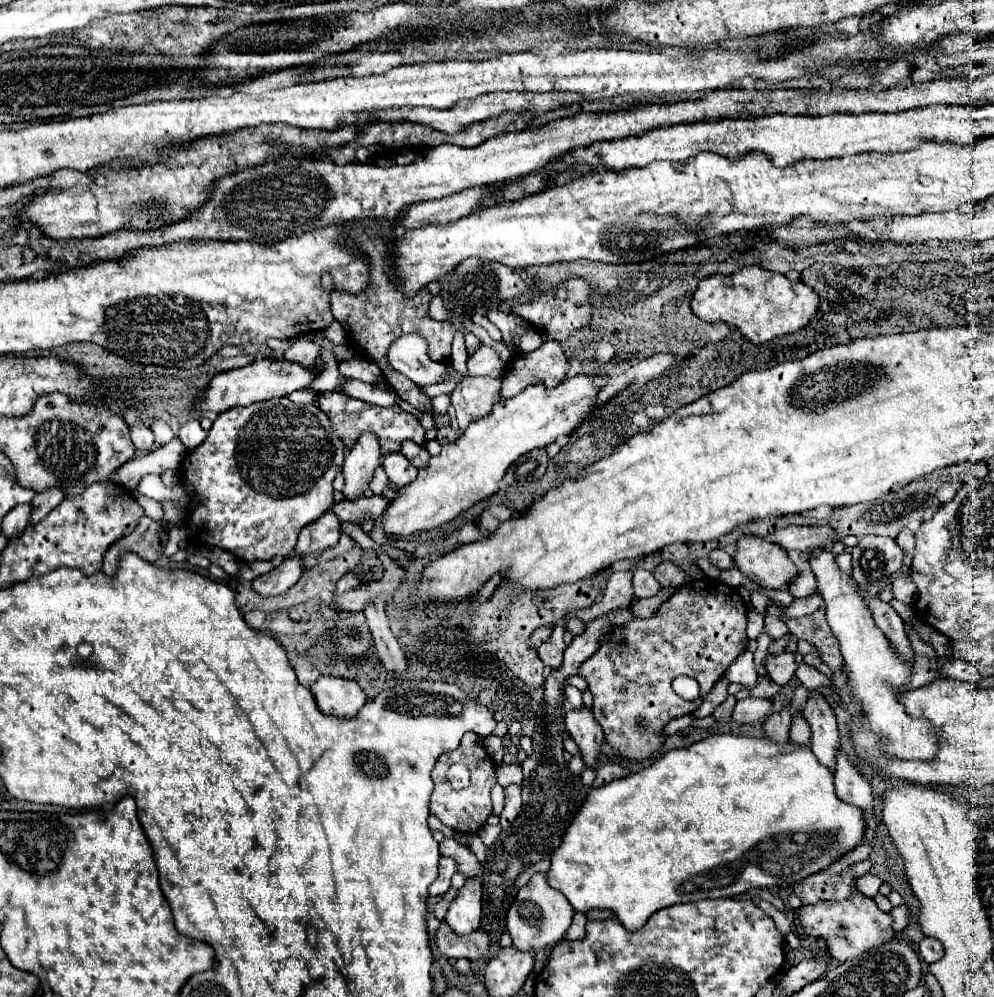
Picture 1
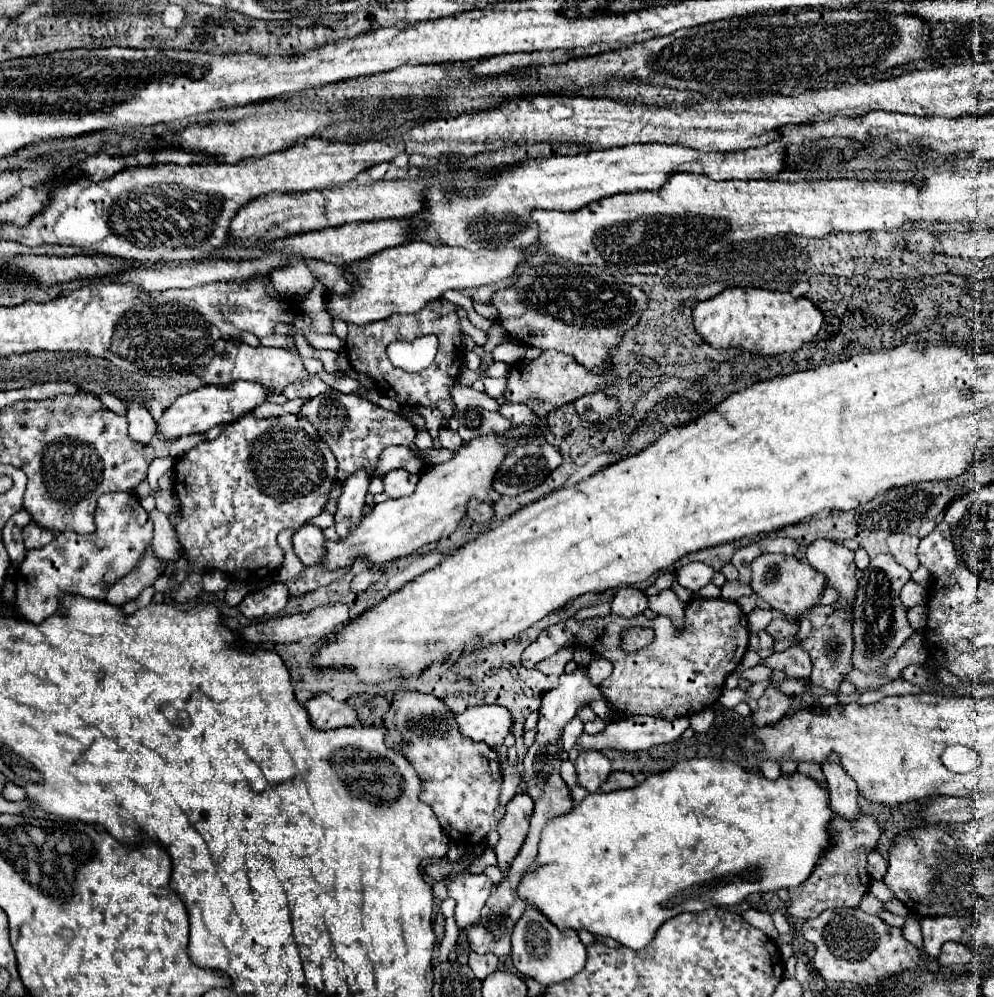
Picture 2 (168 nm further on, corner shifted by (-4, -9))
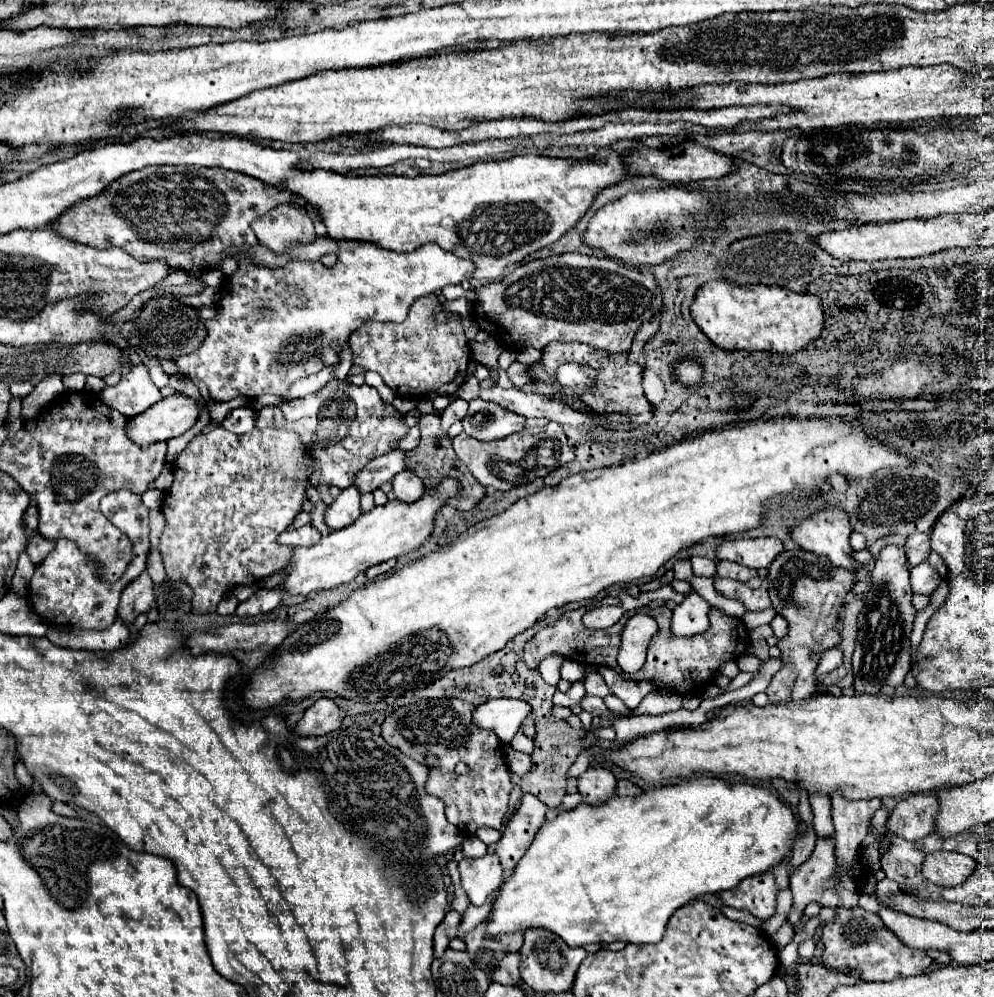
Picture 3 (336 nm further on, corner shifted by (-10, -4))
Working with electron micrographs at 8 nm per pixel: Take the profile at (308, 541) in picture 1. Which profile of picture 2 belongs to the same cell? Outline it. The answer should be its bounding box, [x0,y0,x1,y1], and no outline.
[293,524,325,566]

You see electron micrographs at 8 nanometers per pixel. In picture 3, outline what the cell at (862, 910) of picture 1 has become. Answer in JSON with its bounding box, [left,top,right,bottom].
[821,907,933,981]

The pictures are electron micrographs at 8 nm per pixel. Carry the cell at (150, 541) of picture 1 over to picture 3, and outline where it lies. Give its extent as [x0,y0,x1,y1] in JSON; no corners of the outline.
[117,573,155,625]

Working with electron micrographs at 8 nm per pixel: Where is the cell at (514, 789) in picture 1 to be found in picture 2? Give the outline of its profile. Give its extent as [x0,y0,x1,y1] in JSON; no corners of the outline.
[495,794,533,872]

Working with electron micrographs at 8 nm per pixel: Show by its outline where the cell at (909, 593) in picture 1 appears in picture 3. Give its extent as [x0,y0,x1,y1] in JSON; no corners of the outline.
[911,563,941,595]

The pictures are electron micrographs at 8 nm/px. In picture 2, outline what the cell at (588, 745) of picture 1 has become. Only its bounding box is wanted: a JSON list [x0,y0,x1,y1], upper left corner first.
[575,750,613,794]

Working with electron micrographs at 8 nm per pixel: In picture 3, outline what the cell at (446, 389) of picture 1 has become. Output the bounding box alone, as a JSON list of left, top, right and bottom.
[281,477,461,595]

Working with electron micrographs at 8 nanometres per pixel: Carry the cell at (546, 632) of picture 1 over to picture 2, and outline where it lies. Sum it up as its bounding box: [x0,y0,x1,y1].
[521,598,749,720]

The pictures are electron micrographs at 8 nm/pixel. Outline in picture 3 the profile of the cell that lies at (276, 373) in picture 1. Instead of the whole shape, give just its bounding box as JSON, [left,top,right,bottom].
[129,393,199,445]

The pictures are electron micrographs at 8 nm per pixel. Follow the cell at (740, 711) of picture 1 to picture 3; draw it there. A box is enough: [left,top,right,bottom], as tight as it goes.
[765,549,855,703]

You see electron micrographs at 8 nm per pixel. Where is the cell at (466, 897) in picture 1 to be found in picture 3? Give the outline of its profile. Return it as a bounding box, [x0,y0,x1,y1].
[459,855,503,907]

